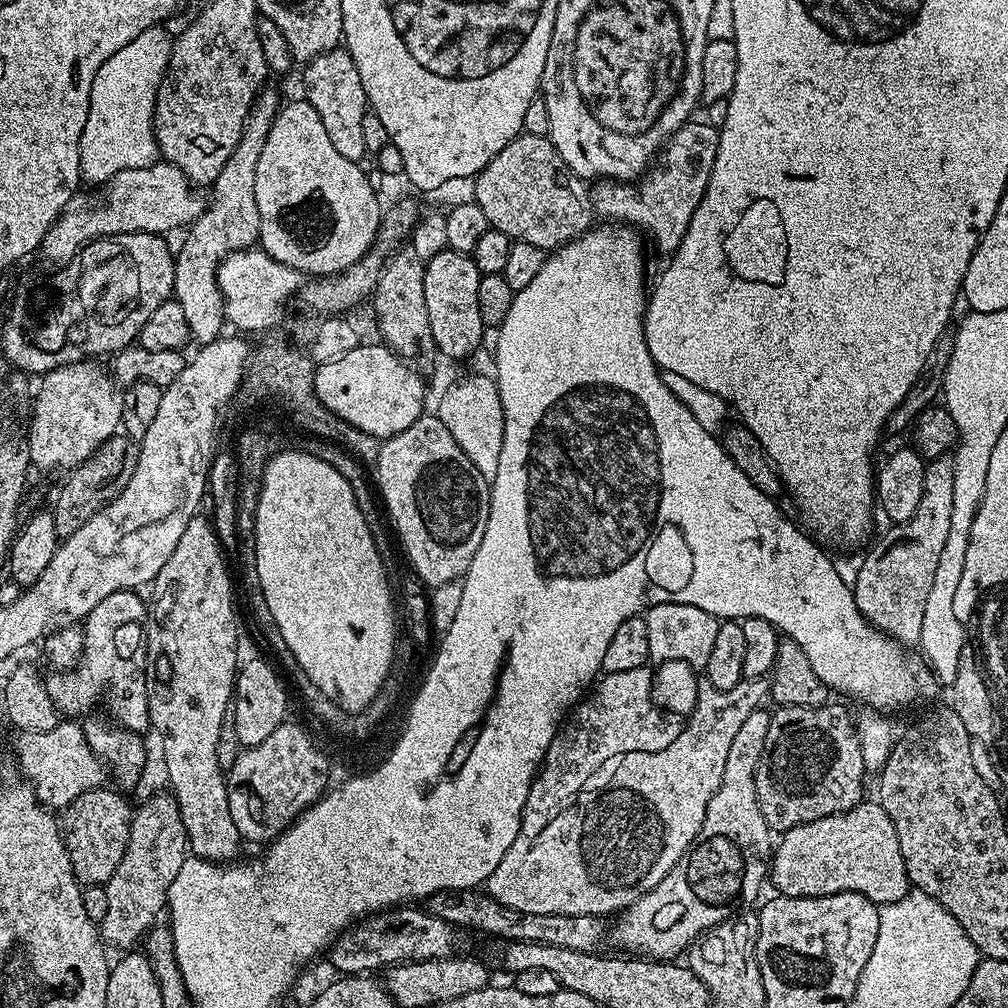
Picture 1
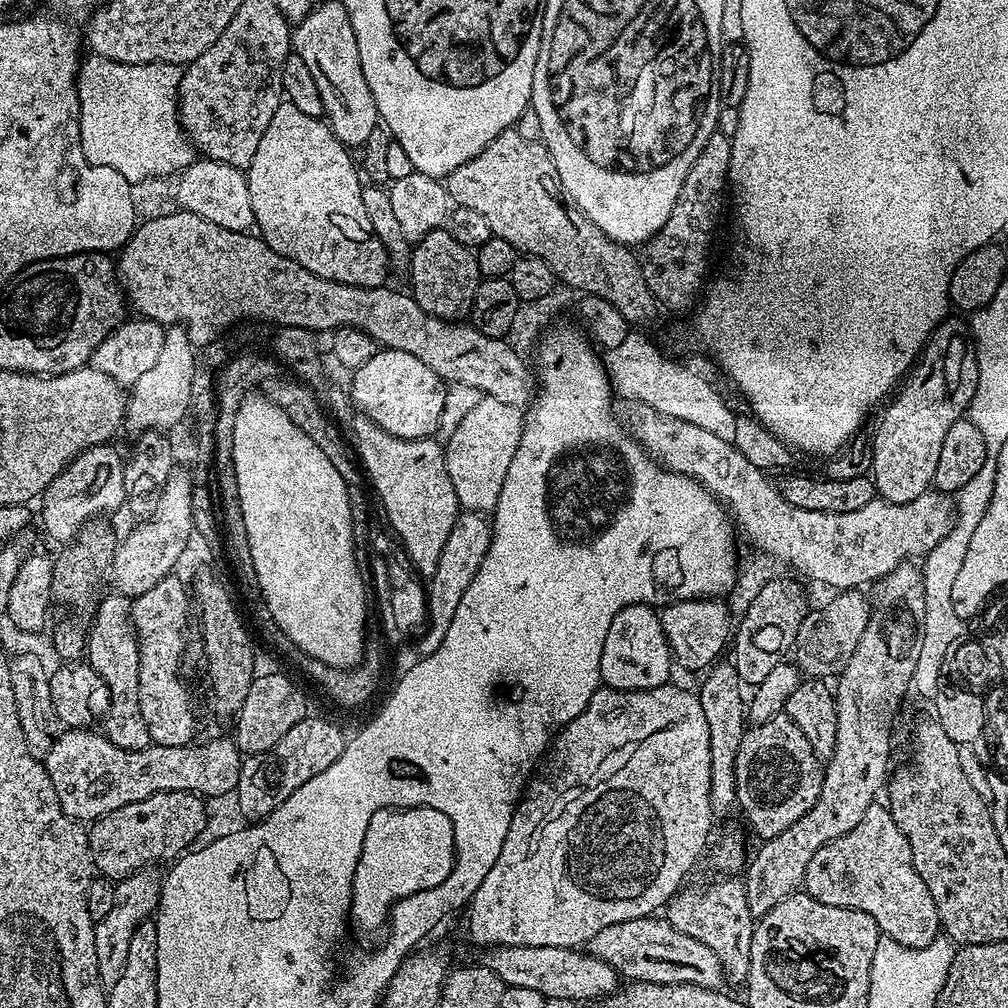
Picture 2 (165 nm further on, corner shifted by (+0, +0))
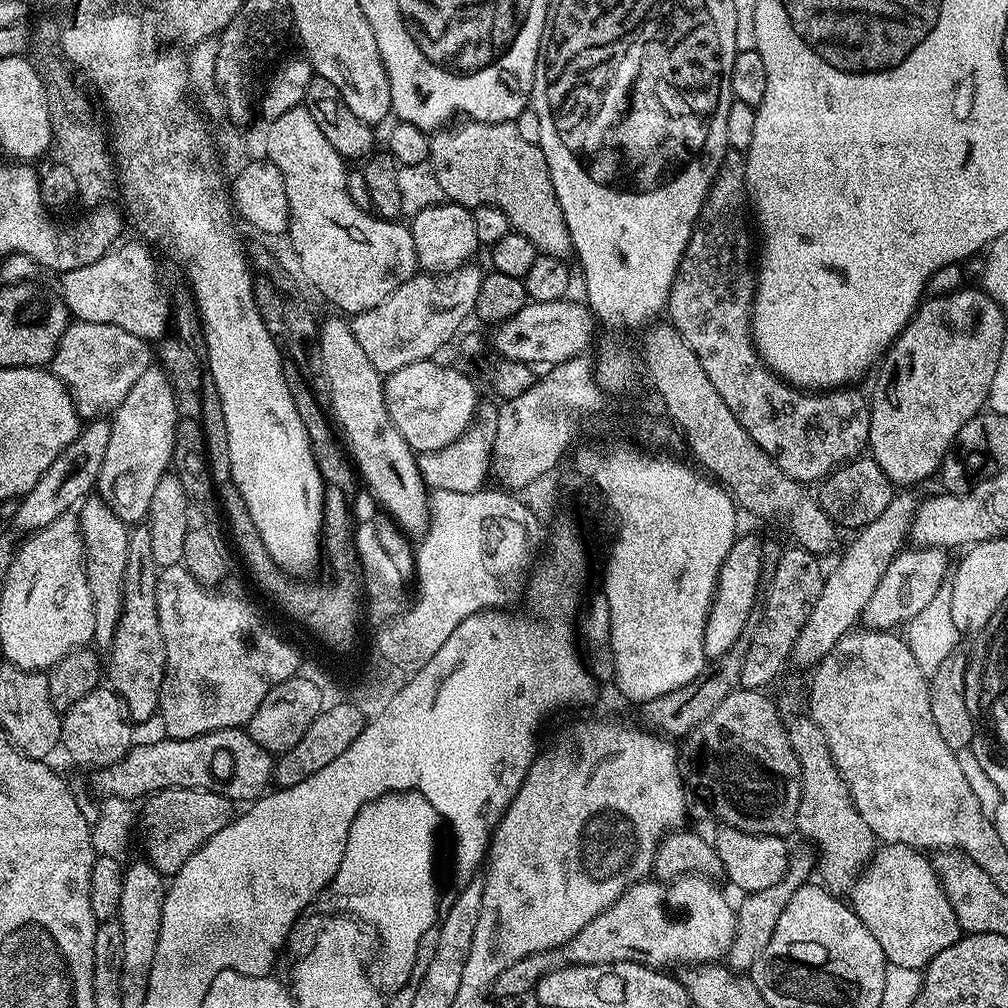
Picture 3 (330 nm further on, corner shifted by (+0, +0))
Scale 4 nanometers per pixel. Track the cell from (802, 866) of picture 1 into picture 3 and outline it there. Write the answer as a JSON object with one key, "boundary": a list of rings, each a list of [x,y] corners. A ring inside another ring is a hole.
{"boundary":[[[884,844],[877,847],[868,867],[860,873],[850,893],[852,911],[864,923],[866,930],[870,930],[874,938],[878,938],[878,946],[882,946],[885,960],[894,966],[921,970],[927,968],[930,961],[962,935],[958,918],[942,890],[940,879],[936,877],[933,861],[924,856],[927,855],[921,849],[905,844]]]}

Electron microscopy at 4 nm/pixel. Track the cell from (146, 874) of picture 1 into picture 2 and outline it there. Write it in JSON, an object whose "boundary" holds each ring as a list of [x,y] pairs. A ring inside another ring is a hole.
{"boundary":[[[155,867],[140,868],[134,874],[124,877],[115,885],[116,893],[114,894],[114,906],[106,918],[95,921],[96,929],[94,930],[94,954],[98,954],[98,974],[100,983],[110,986],[122,978],[122,966],[126,966],[126,954],[130,951],[130,937],[134,935],[134,930],[143,920],[149,919],[160,906],[160,885],[162,883],[161,873],[155,872]]]}

